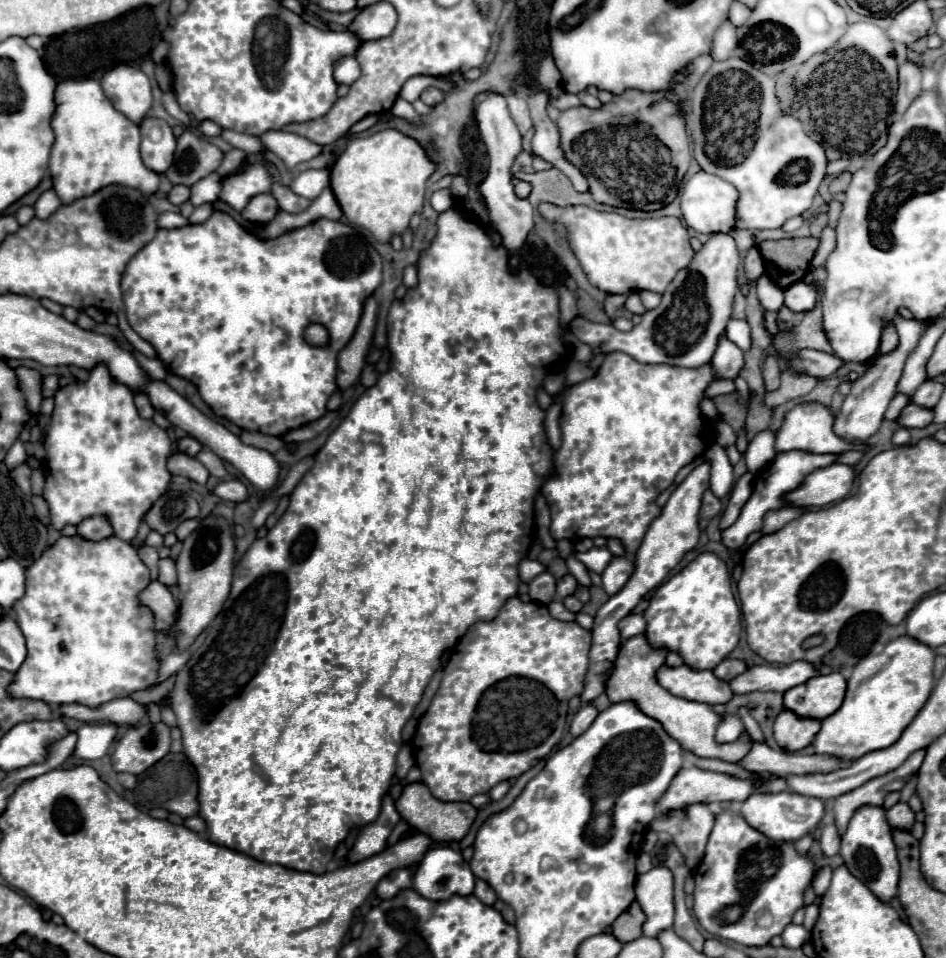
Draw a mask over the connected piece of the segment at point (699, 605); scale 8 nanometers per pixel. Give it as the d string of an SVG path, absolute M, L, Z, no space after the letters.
M711 552L699 554L683 572L669 578L665 584L661 584L651 600L651 606L645 610L647 620L647 632L657 646L669 646L669 650L677 650L687 666L699 668L699 670L713 670L721 660L725 660L733 648L739 642L741 634L741 622L739 622L739 606L731 592L731 576L727 564L717 558Z

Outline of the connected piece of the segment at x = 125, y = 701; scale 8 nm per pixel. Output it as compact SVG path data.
M115 698L101 708L89 708L81 704L65 704L59 708L61 714L83 720L83 722L97 722L97 720L109 720L117 724L137 724L145 714L145 706L137 704L131 698Z

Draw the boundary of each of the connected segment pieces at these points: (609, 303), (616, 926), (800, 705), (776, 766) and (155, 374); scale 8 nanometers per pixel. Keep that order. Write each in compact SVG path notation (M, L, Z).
M629 290L629 292L625 292L625 294L607 294L607 298L605 298L605 312L607 312L607 316L613 316L617 310L625 308L625 300L627 300L627 296L633 294L633 292L635 292L635 290Z
M633 902L613 924L611 924L611 934L619 942L631 942L641 936L641 926L645 922L645 914L639 908L637 902Z
M841 672L823 674L787 690L785 708L801 718L823 720L843 704L845 690L847 682Z
M751 740L749 752L737 764L749 772L771 772L773 776L785 776L785 774L829 772L845 768L851 762L833 762L833 758L817 758L817 754L801 756L801 754L777 752L769 748L765 742Z
M133 350L133 356L137 358L139 366L143 368L143 372L145 372L151 380L163 380L163 378L167 376L167 370L165 370L165 366L163 366L163 362L161 362L159 358L147 358L147 356L143 356L143 354L137 352L137 350Z

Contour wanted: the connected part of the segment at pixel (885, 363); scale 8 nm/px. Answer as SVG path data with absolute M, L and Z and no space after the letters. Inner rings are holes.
M895 314L893 326L897 328L899 338L901 338L901 340L899 340L899 346L897 346L895 352L891 352L891 354L879 356L877 362L875 362L857 382L853 382L849 396L845 398L841 410L835 414L833 432L835 432L839 438L847 440L847 442L855 442L855 440L861 440L861 442L863 442L863 440L871 438L871 436L879 430L879 426L881 426L881 422L883 422L883 414L885 414L885 410L887 410L891 398L897 394L897 392L895 392L895 386L897 386L897 378L901 376L901 366L903 366L905 358L913 352L913 346L917 346L921 334L925 332L925 328L927 328L929 324L927 324L927 322L921 322L921 320L915 320L915 318L913 318L913 320L907 320L907 318L901 318L899 314Z

